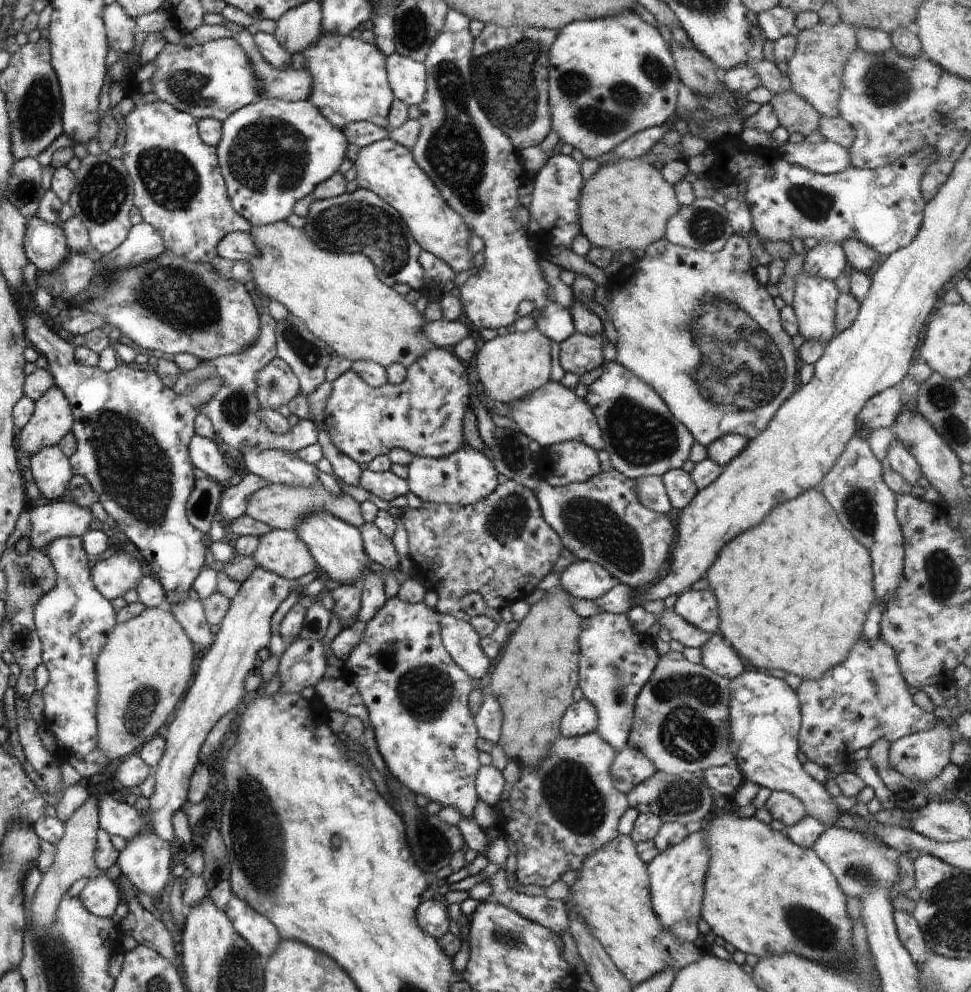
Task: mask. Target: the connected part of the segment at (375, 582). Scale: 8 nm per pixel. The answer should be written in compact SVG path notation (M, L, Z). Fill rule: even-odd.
M370 572L359 584L361 589L361 607L357 616L362 622L370 622L375 614L386 604L387 592L383 577Z

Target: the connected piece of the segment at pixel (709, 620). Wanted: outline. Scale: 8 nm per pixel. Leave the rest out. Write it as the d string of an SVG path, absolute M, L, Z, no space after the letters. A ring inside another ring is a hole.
M691 589L677 596L674 606L686 622L711 635L719 632L719 608L715 594L710 590Z

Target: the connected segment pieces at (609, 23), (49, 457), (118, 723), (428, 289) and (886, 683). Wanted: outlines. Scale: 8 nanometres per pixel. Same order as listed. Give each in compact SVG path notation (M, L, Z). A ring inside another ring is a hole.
M634 11L619 12L607 17L598 17L592 20L584 19L572 21L570 24L558 29L556 40L549 52L549 107L551 112L551 128L558 132L561 144L568 143L573 148L578 148L586 158L597 160L614 150L628 137L644 129L666 125L670 118L676 118L676 103L678 94L679 74L677 73L673 56L668 42L664 41L658 29L644 21Z
M58 445L42 449L30 458L34 482L41 492L42 501L58 501L72 478L68 457Z
M166 607L145 608L136 618L125 623L117 622L111 630L96 661L99 683L98 744L100 751L113 763L110 769L114 768L116 758L134 754L146 745L146 740L165 729L175 709L186 696L193 678L196 657L192 643L184 627Z
M420 251L419 263L423 268L423 288L428 297L440 301L447 294L456 293L456 273L441 258L431 252Z
M861 636L844 662L820 678L802 680L795 693L801 710L797 745L809 761L825 768L850 762L852 753L870 748L881 738L891 743L918 731L928 731L940 720L914 703L909 685L900 672L896 651L882 638L870 642Z

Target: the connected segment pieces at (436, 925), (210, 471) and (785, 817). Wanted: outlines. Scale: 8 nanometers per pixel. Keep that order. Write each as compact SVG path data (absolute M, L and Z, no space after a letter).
M430 899L421 902L416 910L420 928L434 938L439 939L444 936L448 932L450 924L450 918L446 911L448 911L448 904L444 901Z
M195 434L189 442L188 450L193 467L200 468L215 481L226 484L235 475L234 471L226 465L214 440Z
M772 791L765 807L771 817L782 822L786 828L798 824L808 816L804 803L793 794L784 791Z

